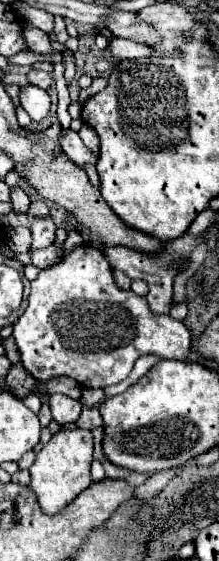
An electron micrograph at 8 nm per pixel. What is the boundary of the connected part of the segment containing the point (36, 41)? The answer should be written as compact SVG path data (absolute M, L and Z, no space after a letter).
M24 24L24 28L22 28L22 38L24 38L24 42L28 44L28 48L30 48L32 52L38 52L38 54L48 54L48 52L52 52L48 34L44 34L42 30L38 30L38 28L30 26L30 24Z

